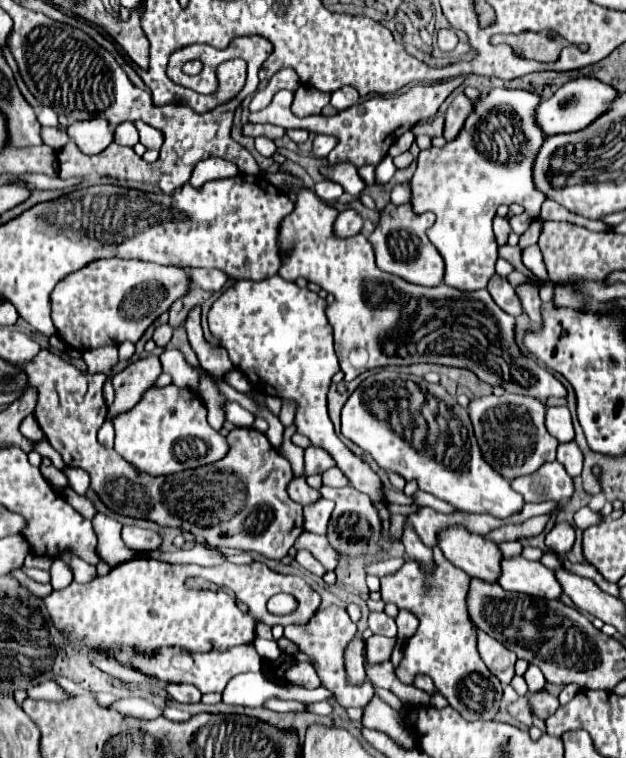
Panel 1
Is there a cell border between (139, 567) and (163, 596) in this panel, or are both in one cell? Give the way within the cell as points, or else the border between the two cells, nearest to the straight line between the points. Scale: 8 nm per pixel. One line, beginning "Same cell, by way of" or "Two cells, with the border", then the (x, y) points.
Same cell, by way of (157, 574), (165, 594)

